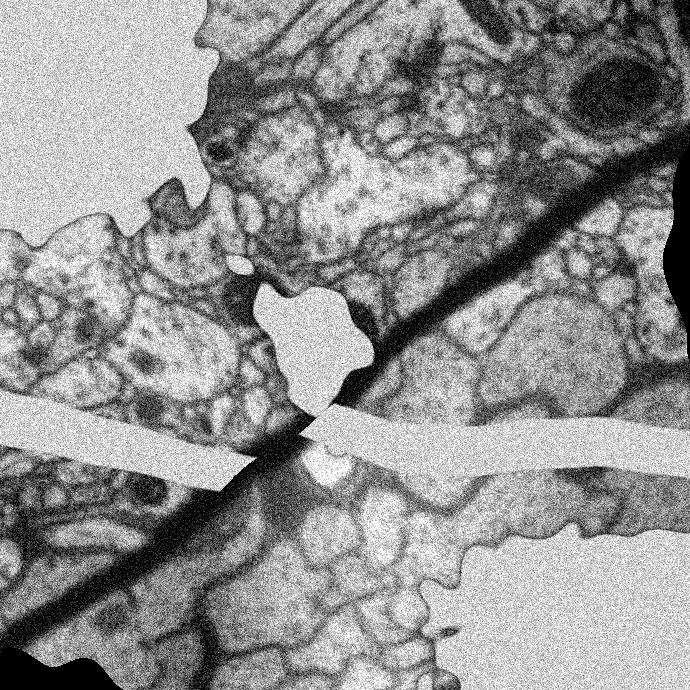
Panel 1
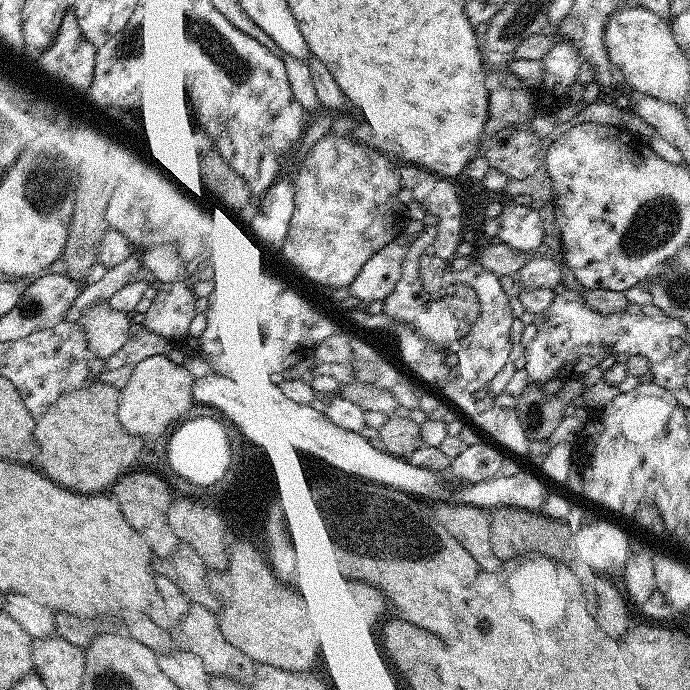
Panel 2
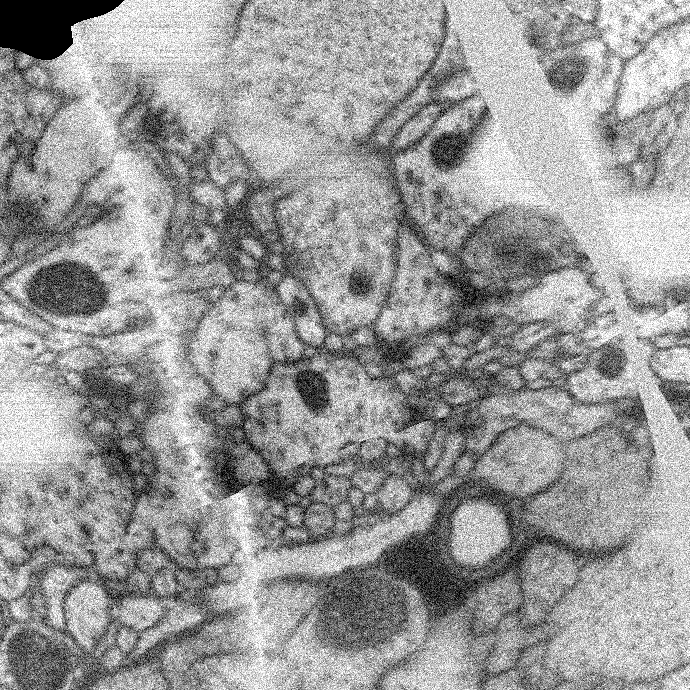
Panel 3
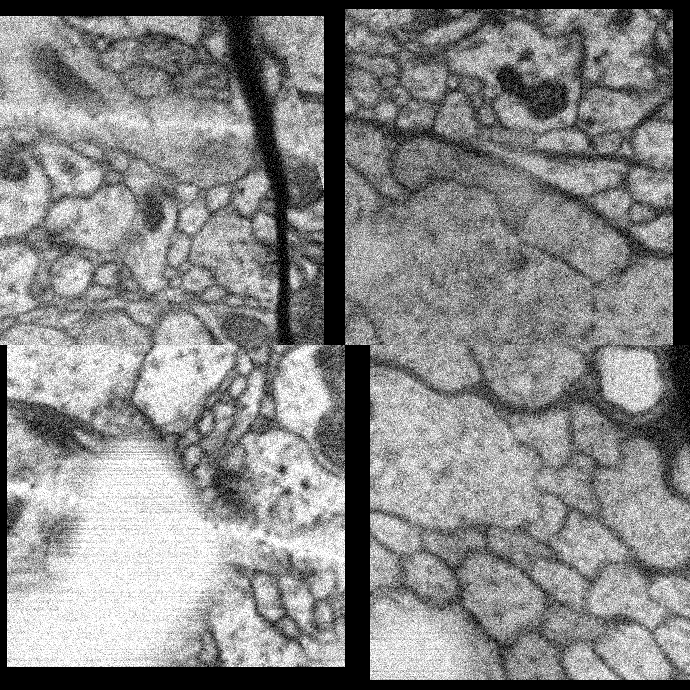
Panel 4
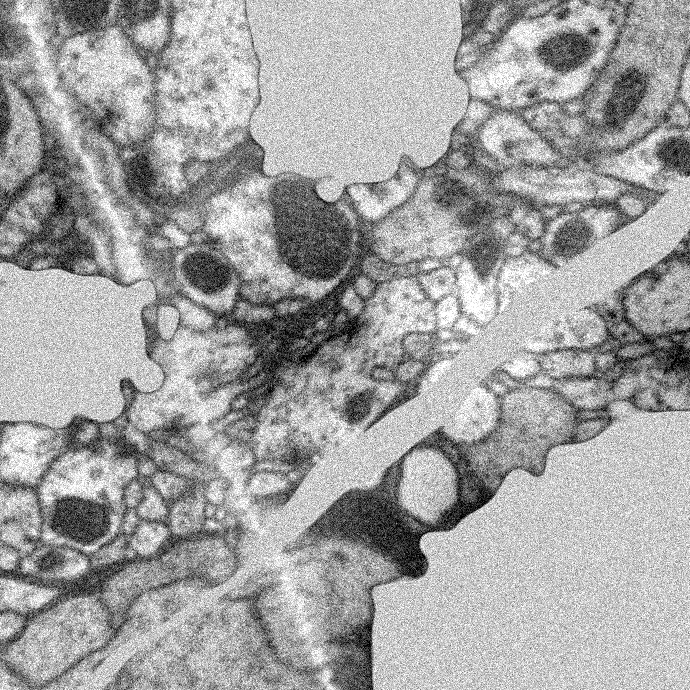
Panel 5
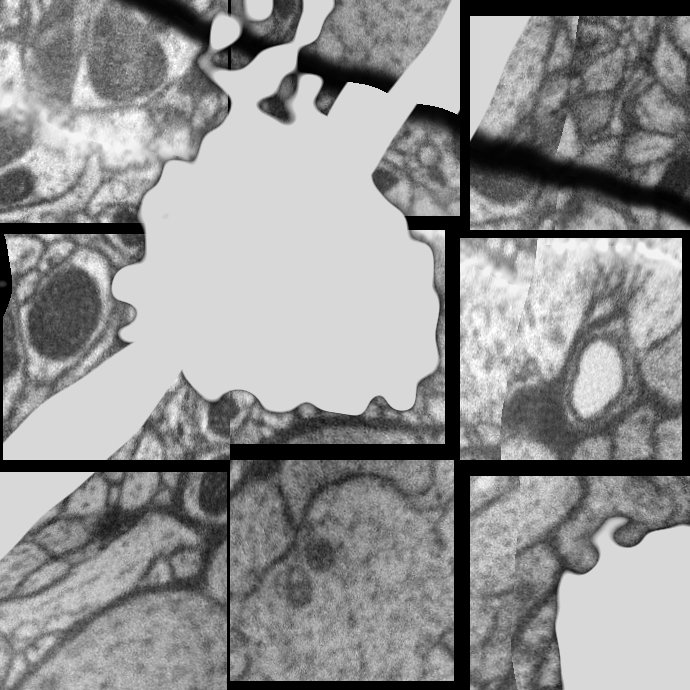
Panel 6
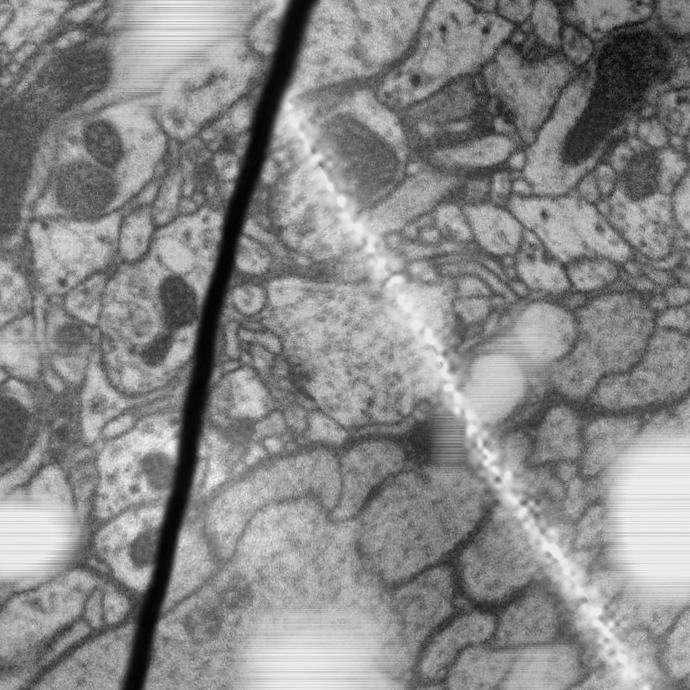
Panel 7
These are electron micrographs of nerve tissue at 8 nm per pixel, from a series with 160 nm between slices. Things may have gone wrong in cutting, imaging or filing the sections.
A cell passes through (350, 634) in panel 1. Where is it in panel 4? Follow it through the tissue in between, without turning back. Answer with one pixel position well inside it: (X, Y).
(582, 543)

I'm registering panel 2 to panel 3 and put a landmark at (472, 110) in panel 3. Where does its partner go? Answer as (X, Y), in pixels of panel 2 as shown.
(229, 33)

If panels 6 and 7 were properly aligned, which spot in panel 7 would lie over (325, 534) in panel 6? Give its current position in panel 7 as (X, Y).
(224, 584)

